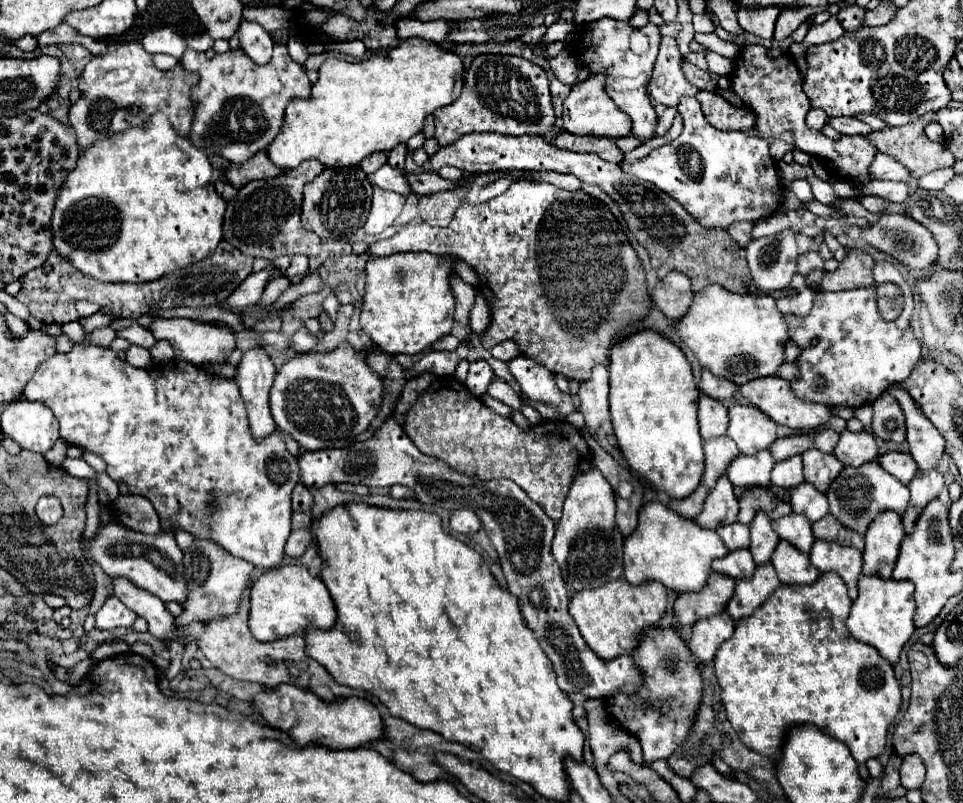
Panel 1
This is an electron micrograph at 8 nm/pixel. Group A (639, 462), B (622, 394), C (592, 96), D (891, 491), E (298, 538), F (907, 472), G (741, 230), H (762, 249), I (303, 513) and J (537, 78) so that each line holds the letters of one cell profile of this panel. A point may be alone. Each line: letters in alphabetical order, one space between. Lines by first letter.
A B
C
D
E I
F
G
H
J

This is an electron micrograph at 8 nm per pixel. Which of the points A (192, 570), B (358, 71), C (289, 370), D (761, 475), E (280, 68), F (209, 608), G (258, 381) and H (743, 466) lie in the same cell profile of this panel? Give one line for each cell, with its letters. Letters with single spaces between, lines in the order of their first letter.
A F
B
C
D H
E
G

